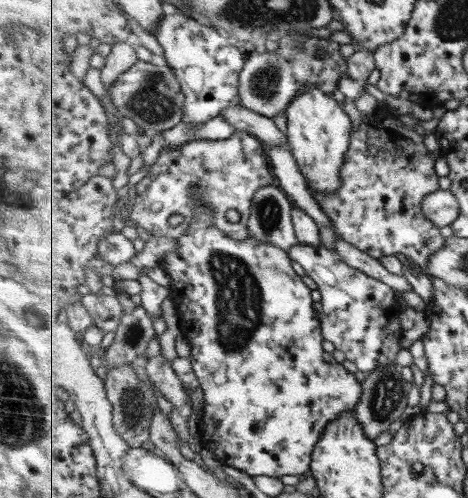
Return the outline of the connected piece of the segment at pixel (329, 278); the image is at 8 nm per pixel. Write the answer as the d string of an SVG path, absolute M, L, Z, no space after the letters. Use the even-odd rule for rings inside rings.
M299 242L289 250L289 256L305 270L321 292L320 319L324 338L341 350L363 374L395 364L404 332L401 326L403 306L395 297L395 289L353 268L338 252L325 246L309 246Z

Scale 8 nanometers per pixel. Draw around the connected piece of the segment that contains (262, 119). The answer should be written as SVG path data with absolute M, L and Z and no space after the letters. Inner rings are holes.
M234 107L221 113L221 116L225 116L230 124L236 126L238 132L247 132L269 146L290 145L288 134L281 132L281 128L275 124L273 118L262 116L245 107Z

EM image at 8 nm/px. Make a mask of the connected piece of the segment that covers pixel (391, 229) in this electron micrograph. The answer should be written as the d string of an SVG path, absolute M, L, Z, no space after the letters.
M388 108L368 115L361 113L362 123L352 130L352 144L345 164L341 167L344 182L340 184L339 192L319 196L312 193L312 196L327 212L329 220L333 220L335 232L343 240L378 259L381 256L404 254L426 271L432 255L437 254L448 243L441 234L441 227L429 220L421 208L426 197L442 190L440 177L435 172L435 158L425 146L425 135L421 136L411 126L399 126L398 117L397 111Z

